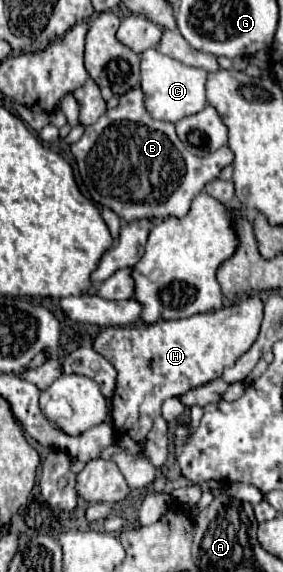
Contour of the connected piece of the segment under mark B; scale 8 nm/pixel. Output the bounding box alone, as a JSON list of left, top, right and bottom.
[70,88,232,222]

